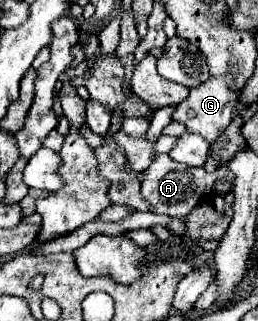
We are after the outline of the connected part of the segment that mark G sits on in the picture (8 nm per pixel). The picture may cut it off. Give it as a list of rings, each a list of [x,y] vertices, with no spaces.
[[[227,73],[227,77],[209,77],[207,83],[197,85],[195,89],[189,91],[189,97],[177,105],[173,119],[187,125],[189,133],[199,133],[205,141],[211,143],[215,141],[219,131],[233,121],[239,95],[241,93],[235,93],[235,89],[231,89],[231,73]]]

